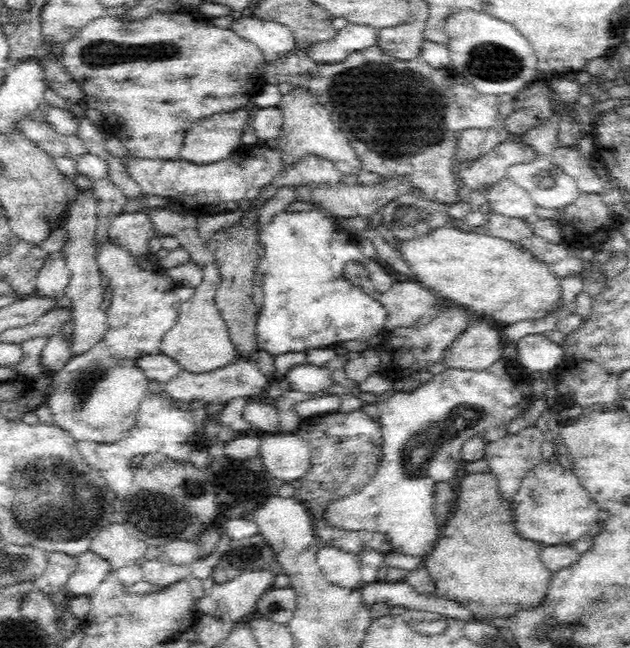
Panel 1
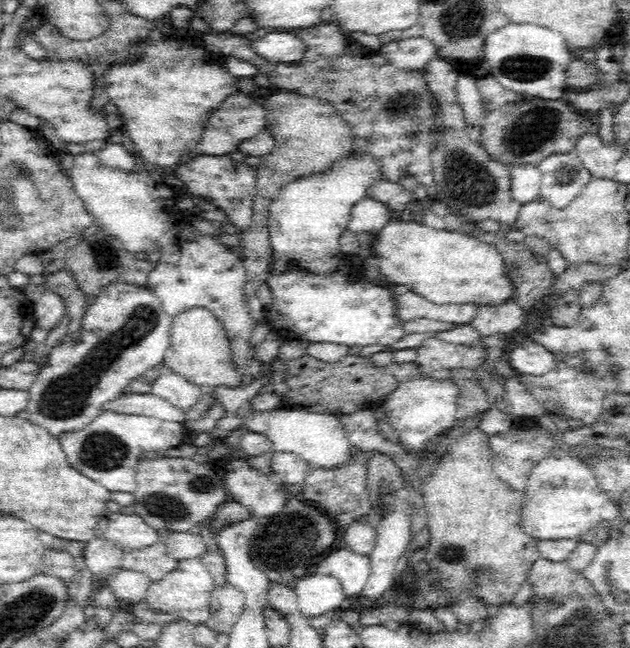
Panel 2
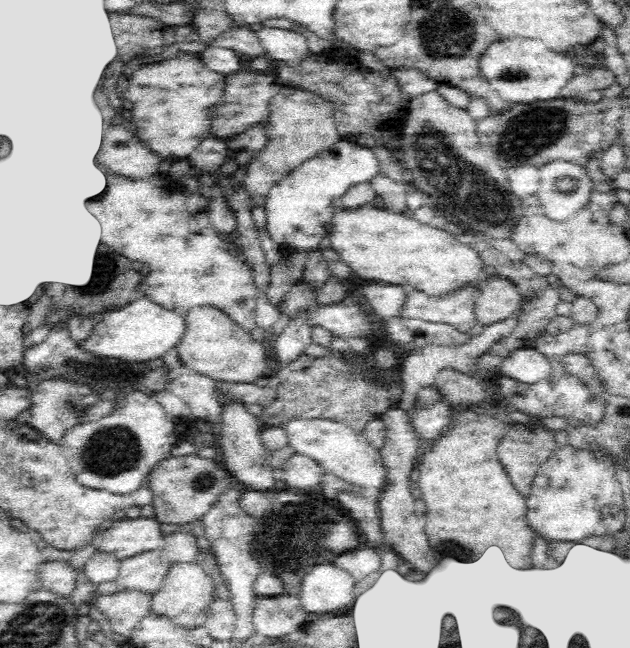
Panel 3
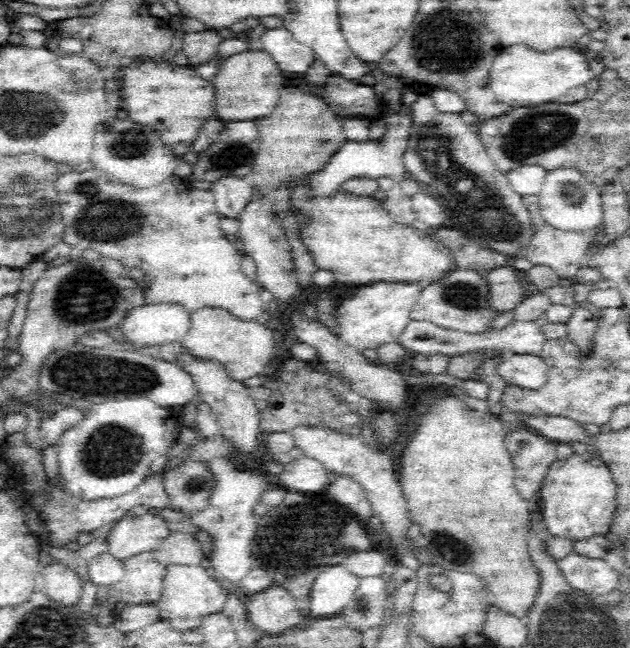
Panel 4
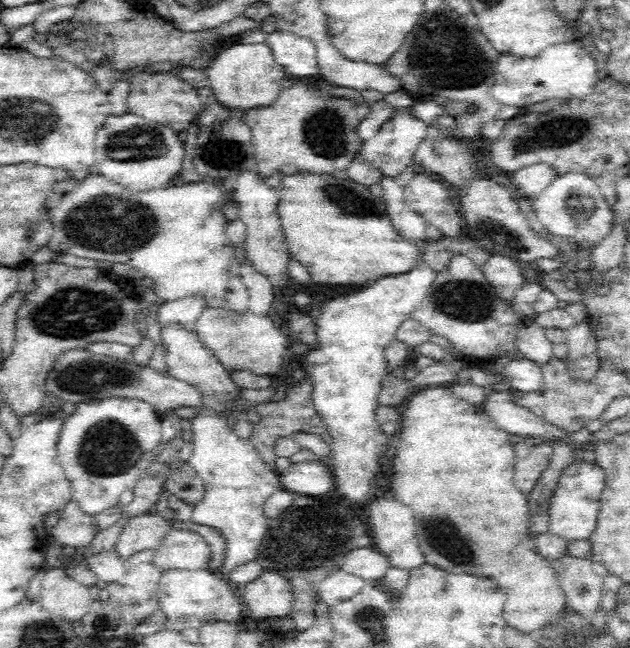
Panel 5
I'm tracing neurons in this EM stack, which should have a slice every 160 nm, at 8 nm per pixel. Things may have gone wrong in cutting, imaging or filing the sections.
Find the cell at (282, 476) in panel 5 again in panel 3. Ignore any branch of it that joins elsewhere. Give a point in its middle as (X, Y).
(300, 471)

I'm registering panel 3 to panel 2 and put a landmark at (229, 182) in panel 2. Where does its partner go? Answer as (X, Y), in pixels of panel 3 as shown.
(227, 178)

